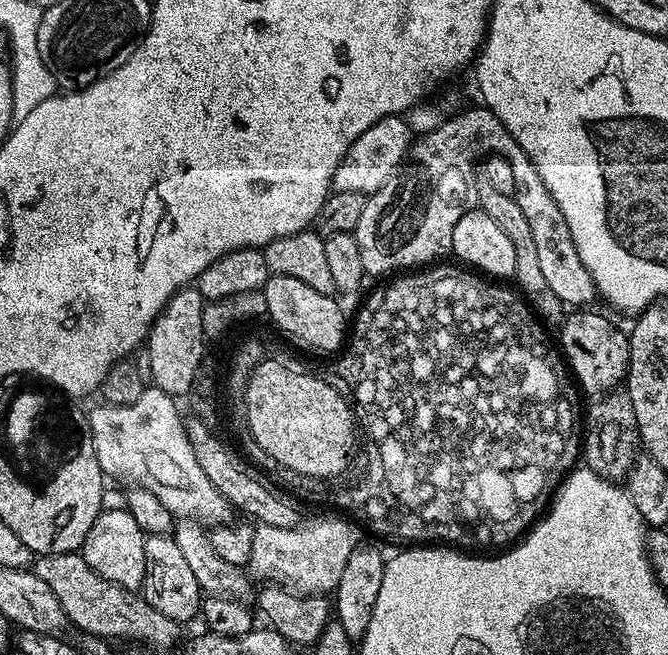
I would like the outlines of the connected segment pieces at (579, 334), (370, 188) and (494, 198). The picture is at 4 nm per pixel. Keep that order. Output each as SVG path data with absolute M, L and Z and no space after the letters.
M592 310L573 311L576 313L572 317L569 315L559 325L561 326L559 347L562 349L563 359L575 383L583 391L585 388L591 395L590 397L596 398L601 394L619 389L625 383L630 362L629 333L625 329L623 332L614 321L607 320L602 313L588 311Z
M403 115L387 116L374 122L374 126L370 126L370 130L366 130L352 143L350 150L342 158L338 170L334 170L333 189L338 192L365 194L376 192L397 175L398 169L405 163L405 161L403 162L404 156L406 160L413 143L414 133Z
M484 182L478 188L478 208L479 211L490 214L495 224L506 233L506 238L514 242L514 284L517 284L515 287L522 293L523 299L531 305L541 321L549 322L548 320L556 319L559 321L565 315L565 305L560 303L558 294L554 294L554 290L546 286L546 278L538 263L538 246L534 246L534 234L530 231L530 222L526 222L526 214L515 196L502 194L499 190L494 190L494 186Z

